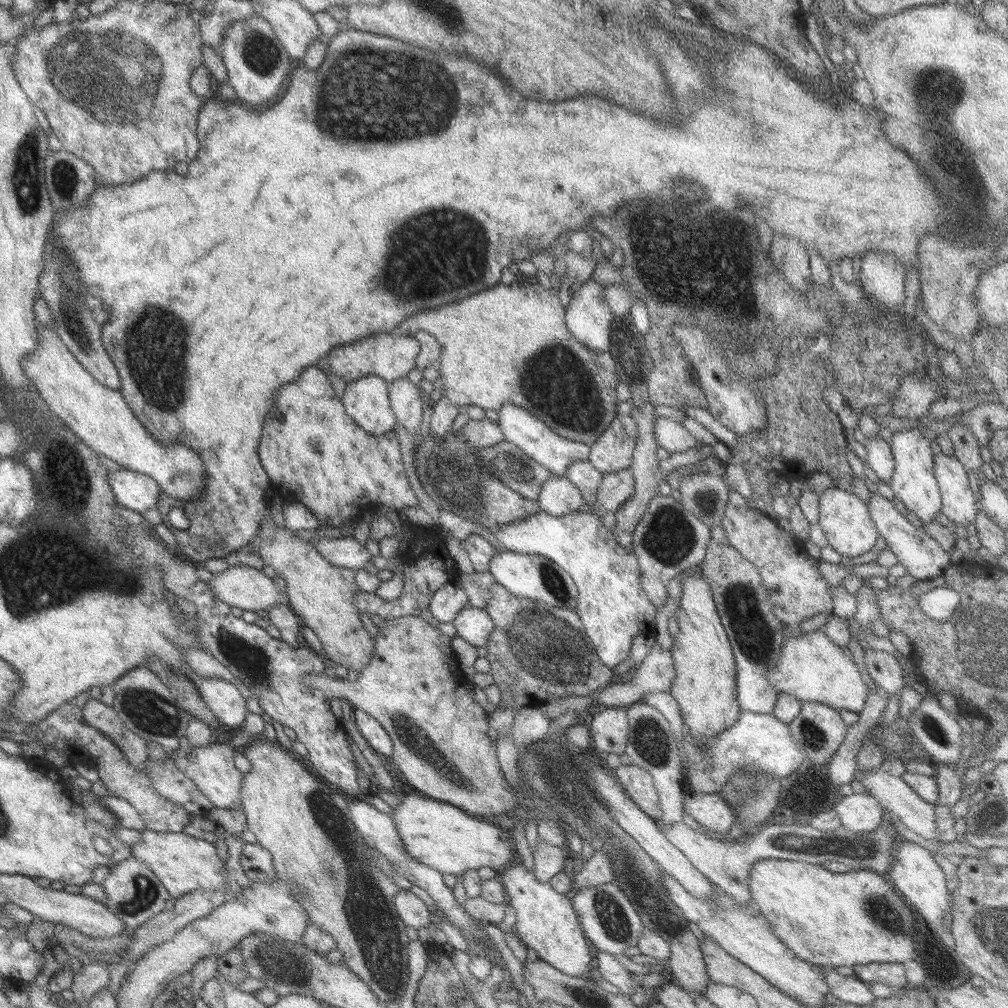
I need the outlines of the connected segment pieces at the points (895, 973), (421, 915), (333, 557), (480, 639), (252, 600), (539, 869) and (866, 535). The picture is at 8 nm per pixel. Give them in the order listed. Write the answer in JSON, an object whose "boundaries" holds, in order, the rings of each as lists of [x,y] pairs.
{"boundaries":[[[[869,963],[855,965],[852,974],[866,984],[879,982],[891,987],[905,984],[905,975],[901,963]]],[[[399,890],[392,900],[395,914],[399,916],[401,922],[407,928],[425,928],[432,920],[431,914],[427,911],[427,906],[421,899],[415,897],[412,893]]],[[[353,537],[319,538],[309,544],[312,544],[329,564],[339,568],[356,571],[362,569],[371,558],[371,554],[365,549],[365,546],[359,544]]],[[[463,607],[452,622],[457,637],[461,637],[467,644],[471,646],[485,646],[487,635],[493,628],[491,618],[487,616],[484,609],[476,609],[473,607]]],[[[228,566],[223,571],[212,575],[213,577],[207,581],[207,586],[211,588],[213,596],[223,600],[227,606],[254,612],[255,610],[267,610],[273,605],[288,605],[285,590],[280,593],[271,578],[266,577],[261,570],[257,571],[253,566]]],[[[537,838],[537,845],[533,850],[533,868],[532,874],[538,882],[546,882],[557,873],[563,872],[563,850],[561,847],[549,845]]],[[[828,487],[819,494],[817,503],[817,523],[823,531],[827,545],[841,557],[857,557],[870,552],[875,545],[878,534],[869,514],[869,505],[859,497],[835,487]]]]}

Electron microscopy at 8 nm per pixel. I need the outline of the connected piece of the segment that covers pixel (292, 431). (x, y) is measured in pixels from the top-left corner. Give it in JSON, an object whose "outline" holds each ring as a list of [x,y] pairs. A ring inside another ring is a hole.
{"outline":[[[315,365],[303,368],[293,382],[284,384],[283,388],[275,391],[272,402],[277,412],[275,416],[265,418],[259,440],[261,444],[257,446],[259,462],[267,474],[274,493],[284,502],[305,506],[319,520],[322,528],[345,524],[357,516],[364,504],[369,506],[373,504],[381,509],[395,511],[407,506],[417,507],[417,498],[403,470],[395,433],[391,430],[376,437],[363,432],[363,429],[345,414],[340,400],[333,393],[327,375]]]}

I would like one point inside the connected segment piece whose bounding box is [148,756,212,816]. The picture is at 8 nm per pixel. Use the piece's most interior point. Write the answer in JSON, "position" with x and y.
{"position":[167,781]}

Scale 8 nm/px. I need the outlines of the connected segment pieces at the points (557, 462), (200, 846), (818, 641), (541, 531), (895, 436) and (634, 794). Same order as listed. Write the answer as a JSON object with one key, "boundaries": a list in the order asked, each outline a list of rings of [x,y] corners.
{"boundaries":[[[[503,404],[496,414],[495,424],[503,434],[503,440],[515,445],[525,456],[546,468],[551,475],[565,476],[565,469],[569,463],[587,460],[589,447],[586,444],[557,436],[555,432],[551,432],[551,428],[547,428],[543,422],[523,408]]],[[[145,828],[136,831],[139,832],[139,841],[131,845],[131,856],[159,880],[170,898],[195,890],[221,891],[225,894],[222,877],[225,861],[217,856],[215,847],[207,840],[193,839],[182,832],[153,832]]],[[[820,630],[803,632],[796,637],[786,637],[781,645],[779,659],[767,671],[767,682],[775,688],[777,695],[787,694],[799,702],[819,702],[835,710],[858,713],[863,708],[867,686],[848,648],[833,644]]],[[[539,511],[513,523],[497,525],[489,531],[501,548],[546,558],[569,575],[577,588],[575,612],[583,634],[589,638],[589,644],[603,666],[613,669],[629,657],[634,636],[654,634],[658,609],[641,590],[637,560],[630,548],[614,543],[612,530],[603,526],[599,516],[575,511],[556,517]]],[[[920,427],[902,429],[891,433],[888,444],[893,456],[893,472],[887,481],[893,496],[913,512],[921,522],[935,520],[935,514],[940,511],[940,496],[933,476],[930,436]]],[[[619,765],[615,770],[615,780],[622,792],[655,822],[660,818],[658,797],[656,796],[650,775],[637,766]]]]}

